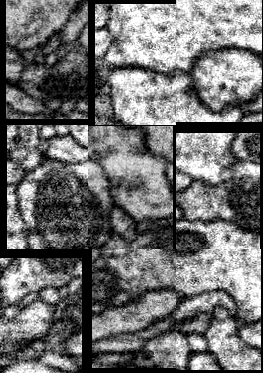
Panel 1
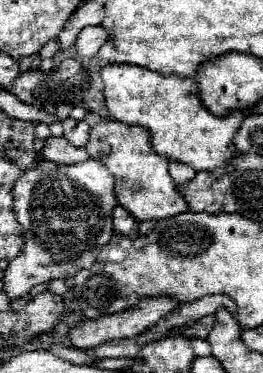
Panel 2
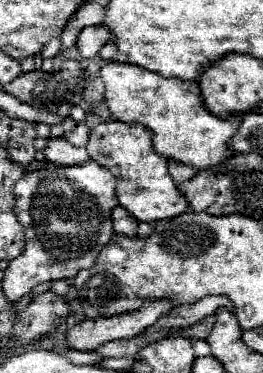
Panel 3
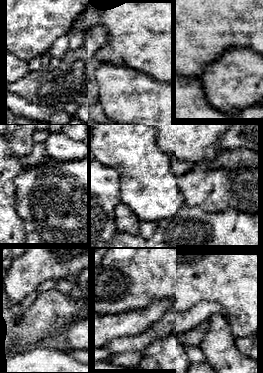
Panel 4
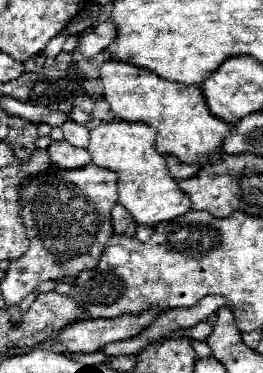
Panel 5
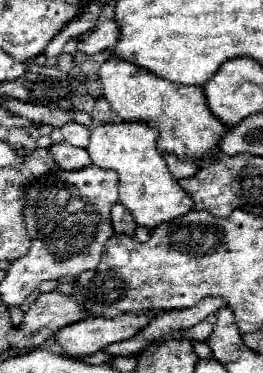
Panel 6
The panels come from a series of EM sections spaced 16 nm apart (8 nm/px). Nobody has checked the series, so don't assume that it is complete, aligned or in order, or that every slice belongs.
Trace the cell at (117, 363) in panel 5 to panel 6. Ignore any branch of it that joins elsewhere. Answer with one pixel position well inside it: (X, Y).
(127, 365)

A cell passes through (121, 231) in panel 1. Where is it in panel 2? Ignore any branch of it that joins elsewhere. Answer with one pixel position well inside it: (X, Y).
(124, 222)

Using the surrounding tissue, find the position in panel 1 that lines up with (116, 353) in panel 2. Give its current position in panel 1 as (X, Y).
(120, 348)

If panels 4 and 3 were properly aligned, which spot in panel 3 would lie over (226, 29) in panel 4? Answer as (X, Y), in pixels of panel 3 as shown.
(226, 36)

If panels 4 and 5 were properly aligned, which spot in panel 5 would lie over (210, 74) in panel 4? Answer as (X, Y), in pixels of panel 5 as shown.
(210, 81)

